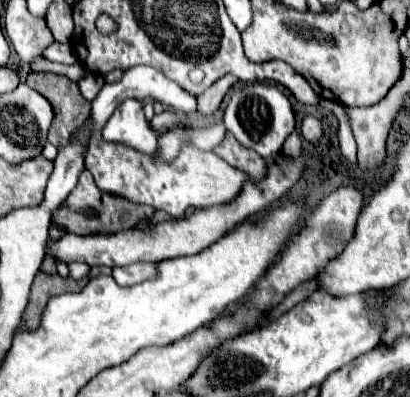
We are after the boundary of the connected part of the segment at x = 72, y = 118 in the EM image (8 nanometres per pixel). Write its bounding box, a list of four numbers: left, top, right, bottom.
[27,73,89,147]

